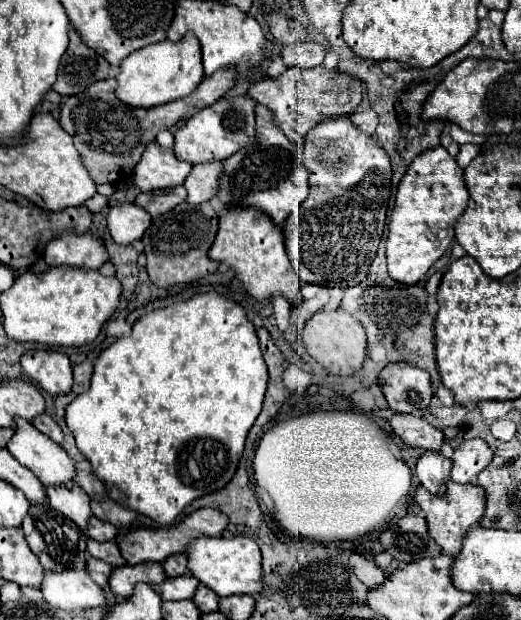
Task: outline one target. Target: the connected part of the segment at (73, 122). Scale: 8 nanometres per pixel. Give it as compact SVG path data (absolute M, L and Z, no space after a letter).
M215 71L211 79L205 77L199 83L199 87L183 99L159 107L135 109L135 107L127 107L123 101L115 97L115 89L117 89L115 79L103 79L93 83L85 93L73 95L65 101L59 123L73 137L75 149L79 151L79 157L87 167L91 179L95 183L117 185L131 179L133 169L141 159L141 153L145 151L147 143L155 141L155 135L161 129L171 129L179 123L179 119L189 119L199 109L213 105L235 85L235 81L237 81L235 71Z

